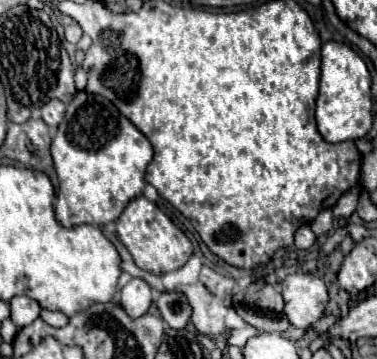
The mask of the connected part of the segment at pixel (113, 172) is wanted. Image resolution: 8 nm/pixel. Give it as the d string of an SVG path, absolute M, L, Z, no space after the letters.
M78 91L78 95L66 109L64 121L58 125L56 137L52 139L52 159L60 181L60 195L54 205L58 223L66 229L82 223L106 225L120 217L128 201L142 195L146 185L144 173L148 163L152 161L152 145L108 99Z

